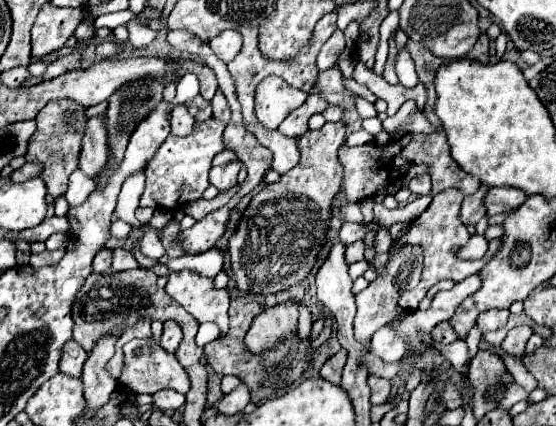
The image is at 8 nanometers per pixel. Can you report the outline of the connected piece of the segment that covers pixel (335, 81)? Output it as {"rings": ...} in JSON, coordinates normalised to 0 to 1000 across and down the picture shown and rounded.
{"rings":[[[595,157],[595,162],[585,162],[585,167],[574,167],[570,171],[570,190],[567,190],[574,218],[606,218],[606,214],[617,214],[617,181],[613,181],[613,167],[606,157]]]}

